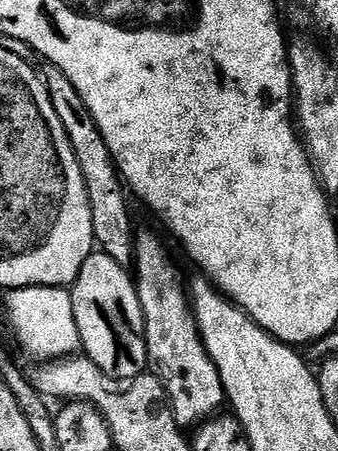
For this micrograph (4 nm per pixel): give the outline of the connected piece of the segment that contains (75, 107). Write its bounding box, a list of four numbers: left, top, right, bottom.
[39,63,135,268]

